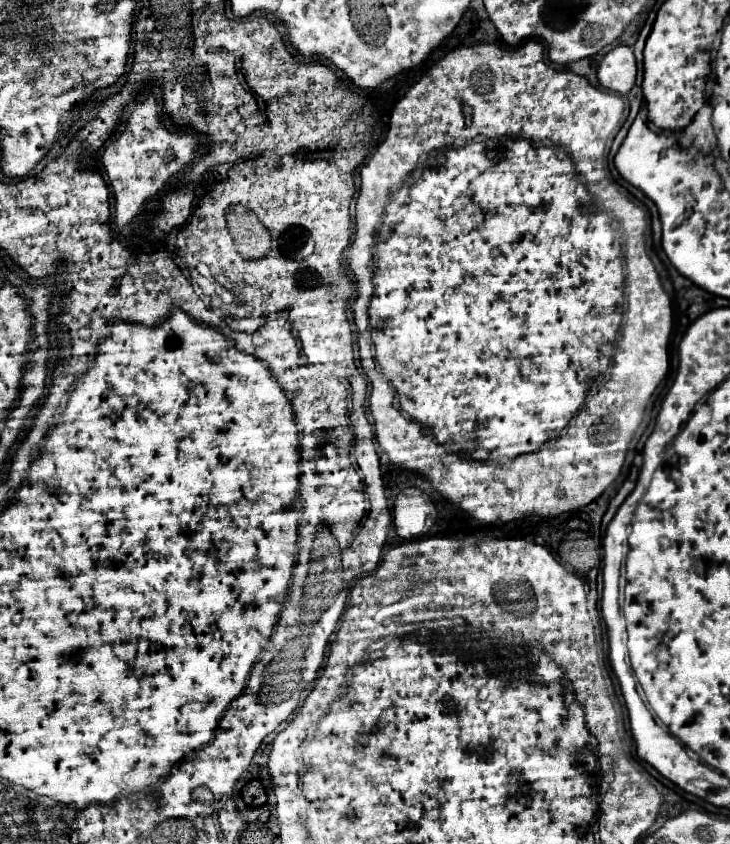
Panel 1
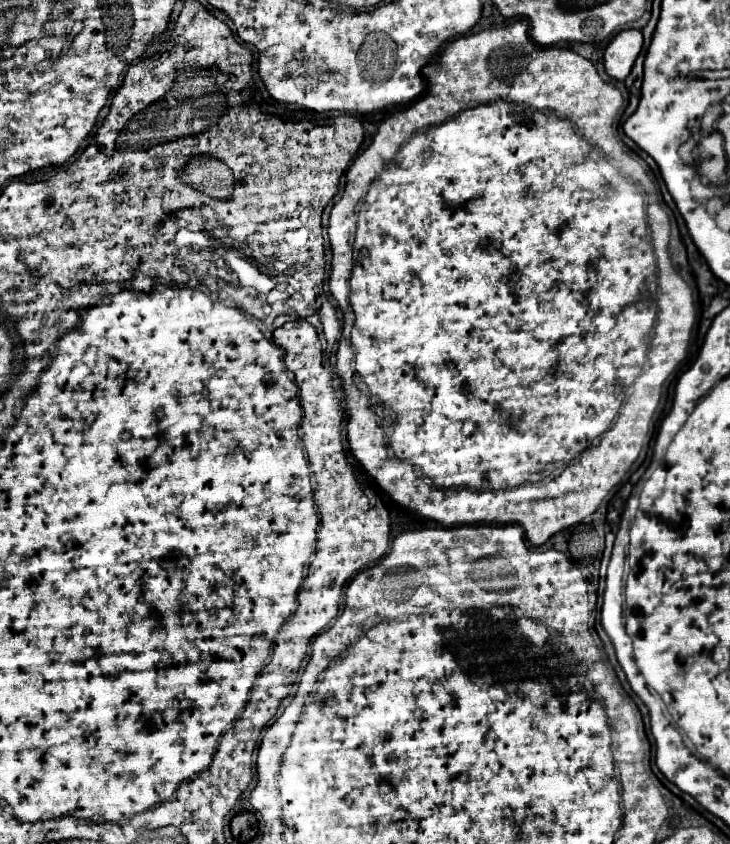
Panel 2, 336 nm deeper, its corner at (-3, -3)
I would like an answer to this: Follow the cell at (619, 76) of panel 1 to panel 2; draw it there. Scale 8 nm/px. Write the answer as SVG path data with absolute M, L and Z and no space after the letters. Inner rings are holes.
M624 30L620 32L604 52L606 74L616 80L626 80L632 72L632 66L642 50L642 32L640 30Z

